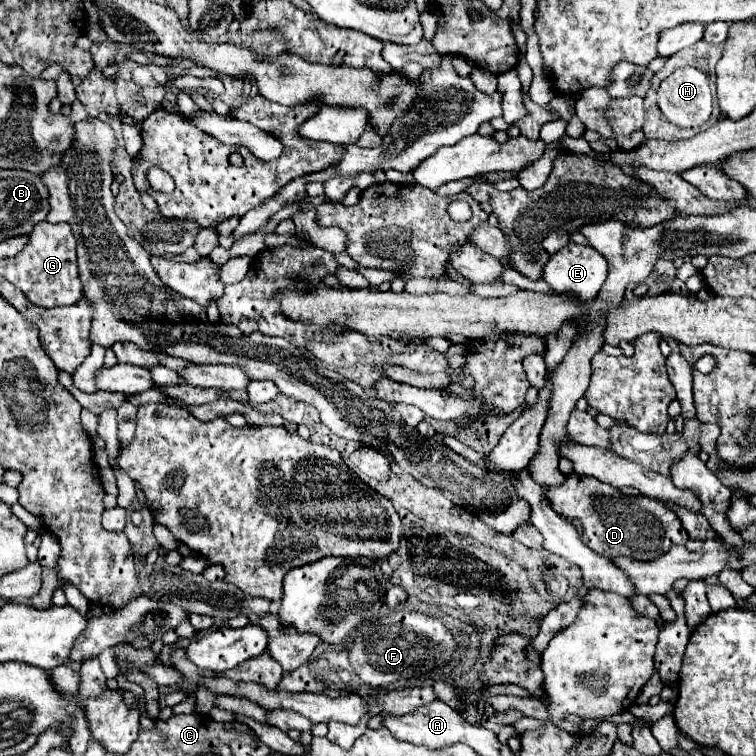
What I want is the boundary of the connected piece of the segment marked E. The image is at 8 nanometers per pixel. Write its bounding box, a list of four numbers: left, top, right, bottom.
[543,243,607,301]

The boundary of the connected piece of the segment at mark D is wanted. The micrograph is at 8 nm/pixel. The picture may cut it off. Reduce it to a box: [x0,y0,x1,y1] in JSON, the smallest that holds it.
[547,475,689,561]

